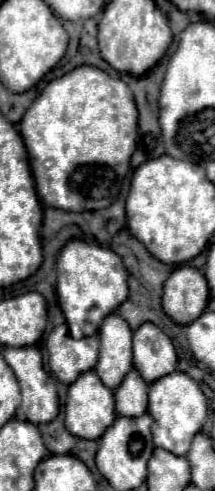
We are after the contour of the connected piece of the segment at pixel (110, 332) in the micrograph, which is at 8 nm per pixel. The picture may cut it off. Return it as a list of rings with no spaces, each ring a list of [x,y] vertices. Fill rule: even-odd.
[[[109,314],[99,330],[101,352],[95,372],[109,388],[117,388],[123,376],[133,368],[133,352],[131,352],[131,328],[119,314]]]

